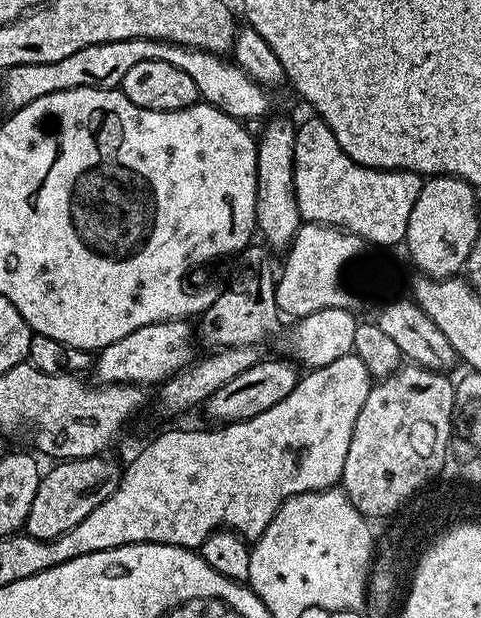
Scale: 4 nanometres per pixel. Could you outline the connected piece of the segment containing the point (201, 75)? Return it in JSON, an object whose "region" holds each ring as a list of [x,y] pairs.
{"region":[[[146,38],[102,42],[98,46],[86,46],[86,50],[78,50],[78,54],[62,58],[62,62],[23,64],[17,68],[10,68],[3,77],[4,96],[8,99],[9,109],[15,110],[38,98],[46,98],[46,94],[62,90],[120,88],[127,72],[132,67],[138,66],[138,62],[170,62],[170,66],[178,66],[178,70],[183,70],[190,78],[194,78],[194,86],[198,86],[201,97],[207,103],[213,104],[215,108],[221,108],[223,112],[241,122],[249,122],[248,120],[254,119],[255,116],[269,115],[269,89],[252,80],[231,59],[215,52],[203,52],[197,48],[187,48],[165,40]]]}

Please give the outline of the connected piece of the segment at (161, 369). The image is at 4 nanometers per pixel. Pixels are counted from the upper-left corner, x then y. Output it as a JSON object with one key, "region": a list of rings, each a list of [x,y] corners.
{"region":[[[187,319],[167,320],[150,326],[142,326],[134,330],[134,334],[126,334],[126,338],[118,338],[110,346],[99,349],[96,360],[96,372],[101,381],[106,384],[138,384],[141,386],[159,386],[169,380],[175,372],[182,370],[187,364],[193,363],[192,336],[194,340],[194,328],[191,328]]]}

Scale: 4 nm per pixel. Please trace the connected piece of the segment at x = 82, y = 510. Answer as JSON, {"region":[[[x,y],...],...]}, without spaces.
{"region":[[[111,455],[87,456],[81,460],[62,460],[53,463],[52,469],[45,471],[40,478],[38,494],[30,502],[30,514],[26,525],[27,535],[43,540],[53,540],[66,534],[86,514],[98,510],[114,490],[118,490],[122,475],[122,464],[111,460]]]}

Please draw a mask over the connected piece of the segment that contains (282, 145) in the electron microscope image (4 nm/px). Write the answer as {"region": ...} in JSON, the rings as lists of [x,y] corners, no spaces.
{"region":[[[274,116],[256,140],[256,227],[270,247],[287,250],[302,223],[294,190],[296,124],[284,116]]]}

